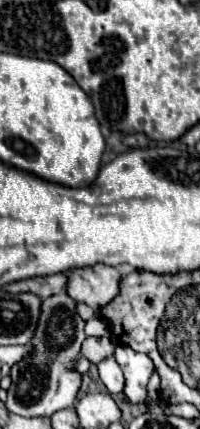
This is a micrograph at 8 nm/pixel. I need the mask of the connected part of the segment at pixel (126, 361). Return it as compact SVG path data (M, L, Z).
M117 345L115 359L125 375L125 395L131 403L139 403L147 397L147 381L153 375L153 361L145 353L137 353L131 347Z

